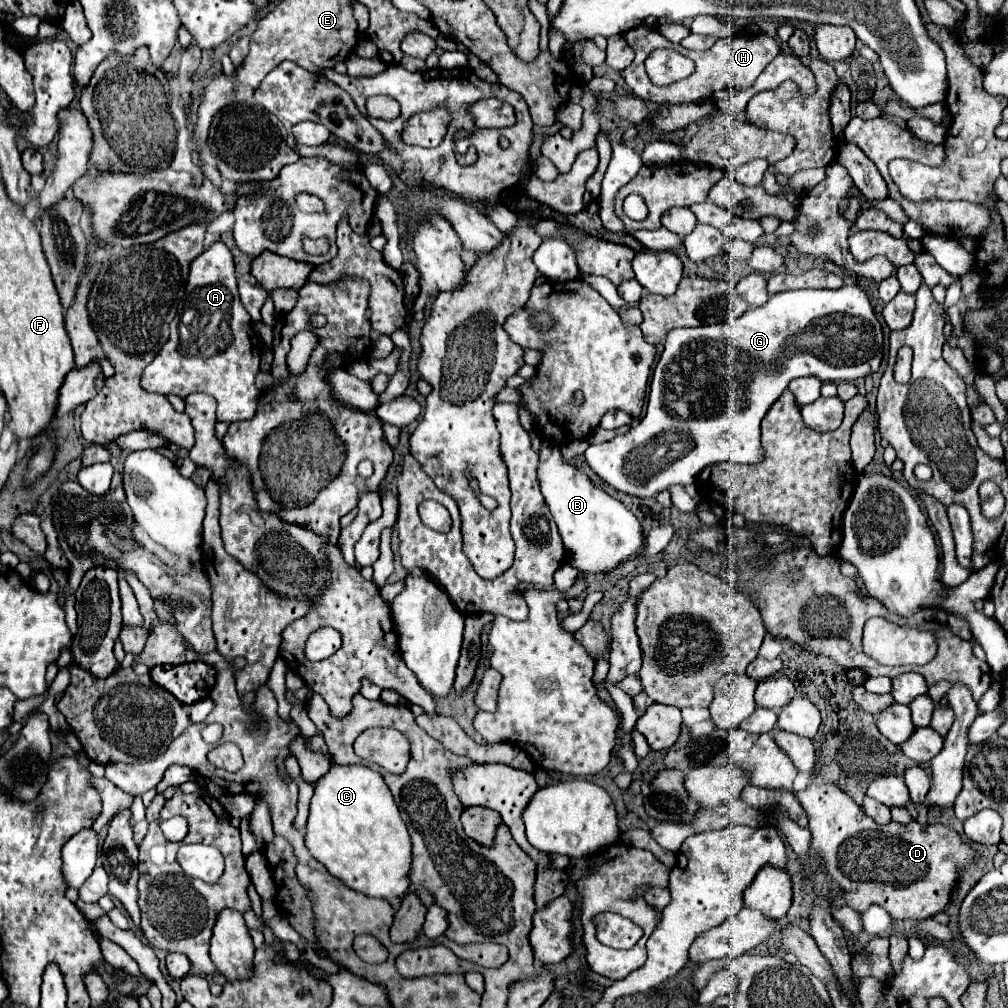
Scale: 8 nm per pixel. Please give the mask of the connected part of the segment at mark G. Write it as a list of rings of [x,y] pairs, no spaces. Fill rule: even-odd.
[[[842,286],[838,290],[788,290],[780,292],[776,296],[770,296],[768,302],[760,308],[748,308],[748,312],[736,320],[726,320],[714,326],[698,326],[698,328],[676,328],[668,332],[666,342],[664,342],[664,352],[654,368],[654,376],[650,382],[650,396],[648,396],[648,406],[646,406],[646,416],[640,420],[638,426],[630,428],[628,434],[616,436],[604,444],[592,444],[584,452],[586,464],[598,474],[608,486],[612,486],[618,492],[636,496],[636,498],[654,498],[662,490],[666,490],[672,484],[694,484],[696,476],[700,474],[702,468],[710,464],[720,464],[720,462],[732,462],[732,464],[754,464],[762,460],[762,446],[760,446],[760,420],[768,412],[774,400],[786,390],[788,382],[794,378],[802,376],[816,376],[822,382],[854,382],[858,378],[872,376],[880,364],[882,364],[882,350],[884,350],[884,334],[882,326],[872,310],[872,304],[866,296],[864,290],[858,286]]]

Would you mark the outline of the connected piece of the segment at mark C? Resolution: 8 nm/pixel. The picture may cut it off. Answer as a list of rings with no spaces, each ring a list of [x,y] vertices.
[[[332,766],[316,786],[306,826],[306,846],[348,888],[396,900],[410,888],[412,840],[382,774],[364,766]]]

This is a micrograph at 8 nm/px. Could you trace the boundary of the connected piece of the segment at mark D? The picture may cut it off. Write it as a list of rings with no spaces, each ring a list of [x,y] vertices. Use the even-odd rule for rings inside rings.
[[[812,782],[808,784],[806,790],[798,792],[796,798],[800,800],[810,820],[812,848],[816,848],[820,856],[824,856],[828,878],[836,880],[844,888],[846,892],[844,898],[848,900],[848,906],[854,908],[856,912],[862,912],[864,908],[872,904],[878,904],[900,920],[932,918],[934,914],[946,908],[946,904],[950,902],[952,890],[960,880],[962,870],[966,870],[978,854],[964,840],[944,840],[944,824],[922,826],[916,820],[910,820],[908,824],[900,824],[894,820],[890,820],[888,824],[878,824],[876,820],[866,816],[864,810],[848,794],[844,794],[836,784]]]

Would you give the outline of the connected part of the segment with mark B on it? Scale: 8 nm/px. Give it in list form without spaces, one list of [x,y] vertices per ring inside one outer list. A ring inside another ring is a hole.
[[[542,440],[538,478],[564,544],[566,566],[576,568],[580,574],[606,574],[642,552],[644,534],[638,518],[622,502],[594,486],[586,474],[562,462],[560,446]]]

